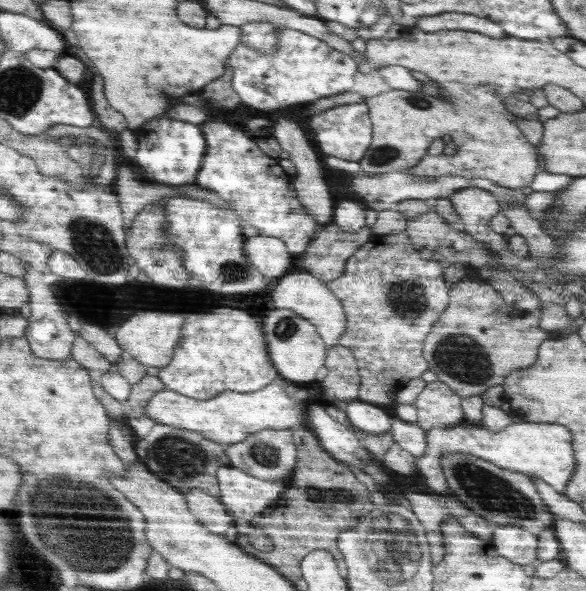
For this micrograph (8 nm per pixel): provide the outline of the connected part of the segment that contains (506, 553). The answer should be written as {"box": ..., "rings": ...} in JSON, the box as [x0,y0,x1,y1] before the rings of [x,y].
{"box":[493,525,539,565],"rings":[[[497,525],[493,533],[493,545],[501,557],[507,557],[509,561],[515,561],[517,565],[527,565],[535,561],[539,539],[533,533],[517,526]]]}

